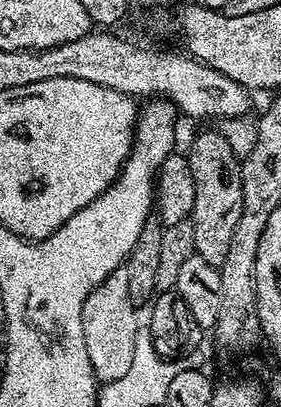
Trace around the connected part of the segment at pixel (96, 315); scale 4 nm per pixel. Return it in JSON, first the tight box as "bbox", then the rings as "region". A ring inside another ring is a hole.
{"bbox":[81,270,141,384],"region":[[[126,270],[112,271],[111,275],[93,293],[89,293],[81,309],[81,329],[85,333],[85,349],[89,352],[89,365],[93,365],[93,373],[100,384],[117,381],[131,368],[133,362],[133,349],[137,341],[137,333],[141,323],[135,320],[137,305],[129,297],[129,277]]]}

